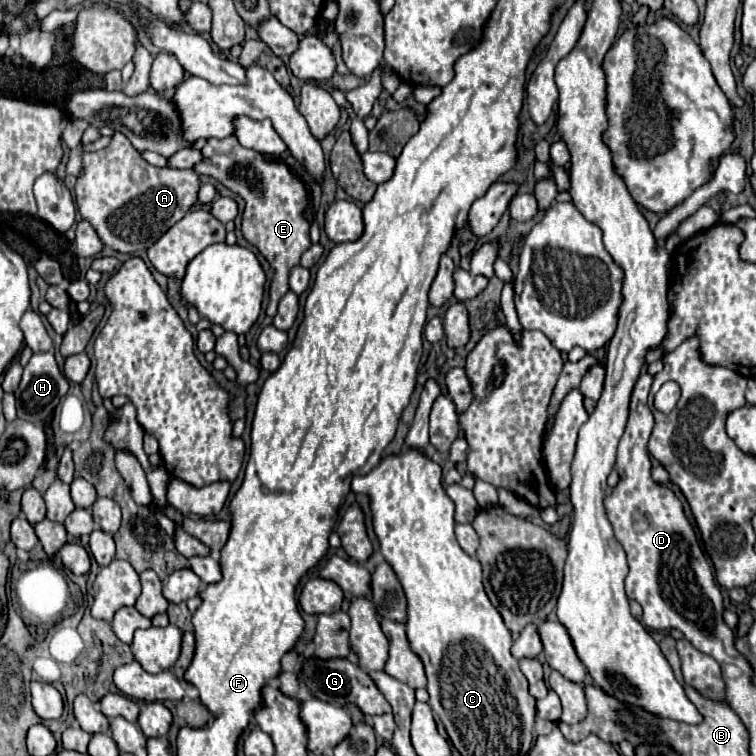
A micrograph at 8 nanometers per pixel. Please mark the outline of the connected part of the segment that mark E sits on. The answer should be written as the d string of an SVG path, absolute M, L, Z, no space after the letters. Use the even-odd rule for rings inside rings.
M228 136L222 140L210 138L204 146L204 160L196 164L194 170L200 174L214 176L226 188L246 200L246 210L242 216L242 234L252 246L260 250L260 254L276 270L270 286L270 302L266 308L266 314L274 318L280 298L290 290L290 270L300 264L302 252L312 246L308 234L310 224L304 218L304 212L310 206L310 194L304 182L296 174L292 174L284 162L268 162L260 152L244 148L236 136Z

